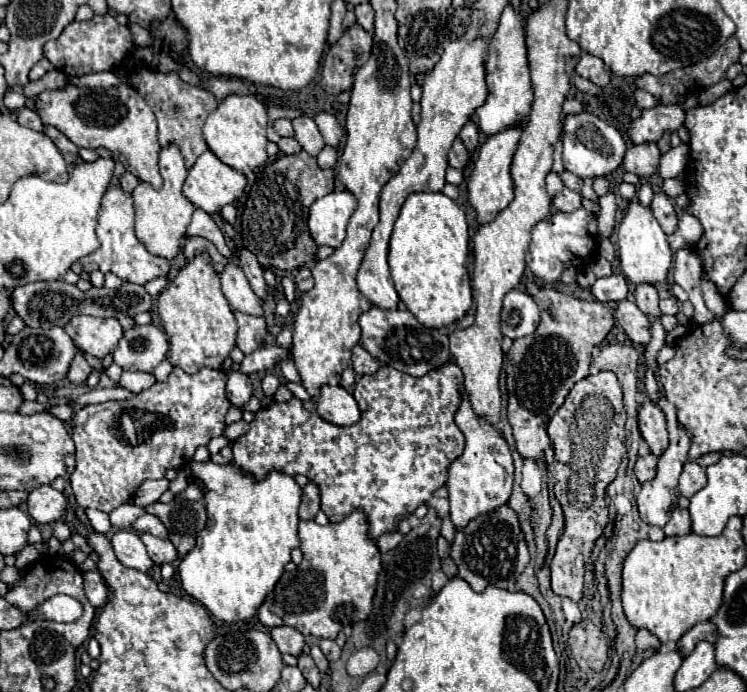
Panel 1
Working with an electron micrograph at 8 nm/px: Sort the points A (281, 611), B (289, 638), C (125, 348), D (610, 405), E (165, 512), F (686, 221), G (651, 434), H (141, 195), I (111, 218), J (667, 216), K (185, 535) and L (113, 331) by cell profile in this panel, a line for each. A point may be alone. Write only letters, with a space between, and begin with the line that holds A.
A
B
C
D
E K
F
G
H
I
J
L

